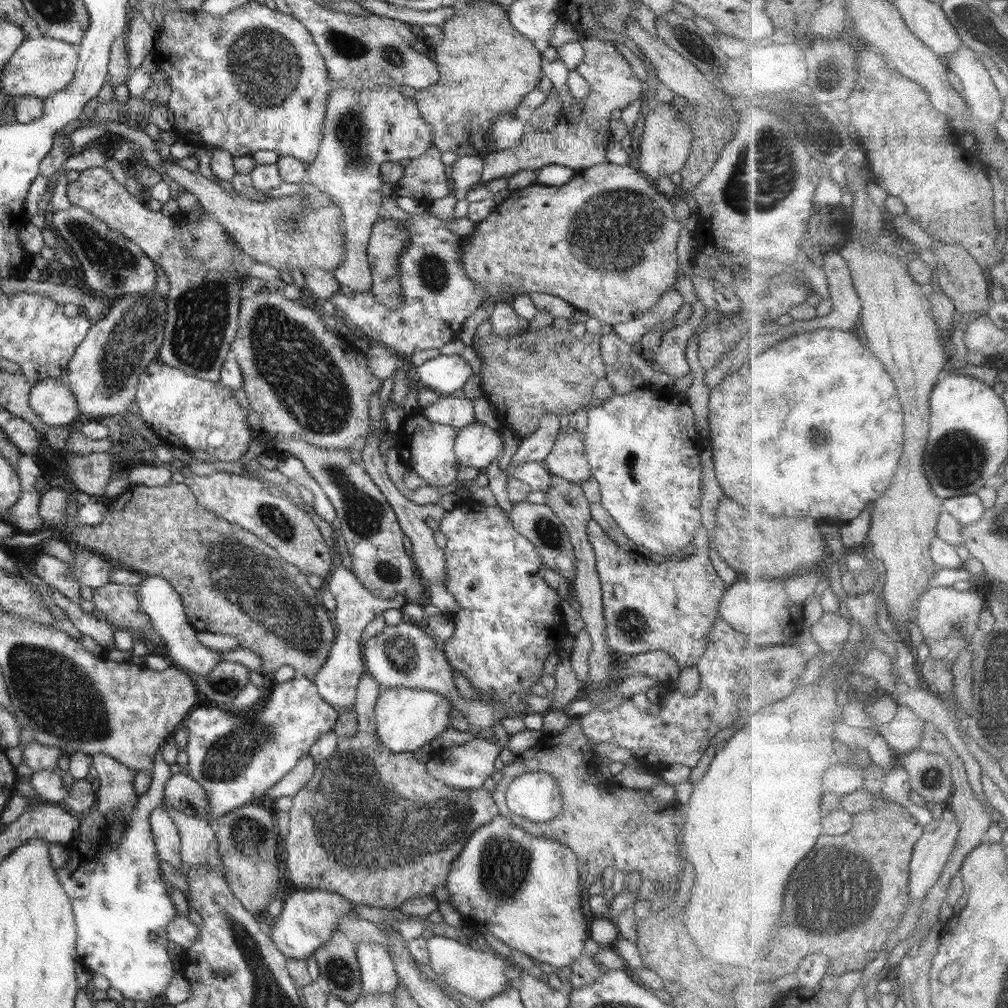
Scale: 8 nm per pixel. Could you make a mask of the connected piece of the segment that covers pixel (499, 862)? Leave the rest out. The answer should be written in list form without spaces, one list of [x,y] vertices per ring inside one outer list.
[[[498,815],[472,833],[458,858],[452,862],[445,884],[450,894],[446,902],[461,914],[464,924],[473,927],[477,934],[485,936],[489,932],[510,948],[560,969],[570,966],[584,954],[584,942],[589,937],[590,914],[585,907],[587,895],[579,882],[578,858],[566,844],[554,838],[532,836],[520,826],[514,826],[508,818]]]

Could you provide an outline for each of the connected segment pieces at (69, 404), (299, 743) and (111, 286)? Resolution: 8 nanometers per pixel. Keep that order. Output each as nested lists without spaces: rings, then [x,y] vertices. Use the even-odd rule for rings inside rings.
[[[64,376],[48,378],[31,386],[28,404],[44,424],[50,426],[71,427],[80,414],[76,398]]]
[[[296,676],[283,683],[270,682],[270,699],[254,714],[252,724],[244,722],[234,712],[221,707],[202,706],[192,710],[184,720],[188,742],[185,750],[188,755],[189,778],[206,792],[210,802],[210,818],[220,818],[228,811],[252,803],[252,799],[264,796],[298,763],[298,759],[309,752],[320,735],[332,731],[339,712],[318,694],[312,678]]]
[[[74,205],[59,211],[50,209],[46,222],[48,228],[51,228],[57,238],[78,258],[87,291],[94,296],[106,296],[114,301],[128,294],[146,294],[156,289],[158,272],[154,261],[136,243],[108,228],[88,210]]]

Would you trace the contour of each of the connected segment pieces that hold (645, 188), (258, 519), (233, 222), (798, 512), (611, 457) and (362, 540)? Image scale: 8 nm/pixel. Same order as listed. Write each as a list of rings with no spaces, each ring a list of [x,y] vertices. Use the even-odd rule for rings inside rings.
[[[603,163],[576,172],[564,186],[535,182],[511,191],[508,198],[488,214],[488,218],[476,223],[472,234],[462,238],[460,257],[466,277],[470,277],[478,287],[484,287],[491,298],[480,305],[466,322],[462,322],[458,338],[465,345],[473,344],[478,326],[490,320],[492,308],[496,304],[508,303],[500,296],[500,292],[507,288],[515,289],[516,297],[532,292],[557,296],[604,324],[614,326],[619,322],[632,322],[648,313],[665,292],[675,288],[679,276],[676,247],[682,227],[670,198],[658,191],[642,172],[628,165]]]
[[[223,471],[204,476],[181,473],[184,484],[194,492],[201,506],[266,542],[281,558],[296,566],[304,575],[316,575],[322,577],[324,582],[327,581],[334,564],[332,553],[312,518],[291,499],[273,496],[266,489],[267,483],[258,477],[251,479]]]
[[[161,161],[160,166],[166,176],[183,186],[187,195],[196,197],[204,210],[224,225],[238,247],[254,262],[288,274],[297,268],[304,274],[310,265],[334,274],[338,265],[344,262],[347,249],[344,214],[340,206],[312,182],[305,180],[302,189],[292,196],[253,201],[236,191],[228,192],[199,172],[186,170],[178,164]]]
[[[826,325],[816,331],[807,331],[790,337],[778,345],[762,353],[756,360],[750,356],[744,364],[732,374],[720,380],[709,392],[708,402],[709,434],[712,442],[712,459],[714,472],[724,496],[740,502],[742,506],[768,510],[768,514],[776,516],[810,516],[821,522],[848,524],[859,518],[866,508],[876,506],[882,496],[886,495],[899,472],[904,458],[907,440],[907,415],[899,394],[898,386],[886,364],[868,344],[854,331],[832,329]]]
[[[638,387],[626,394],[611,396],[607,401],[595,403],[588,408],[586,431],[582,432],[582,440],[590,472],[600,484],[601,506],[610,514],[610,517],[618,524],[627,538],[634,540],[635,544],[648,546],[648,550],[662,554],[664,559],[672,560],[674,557],[685,557],[693,551],[693,537],[702,525],[701,513],[699,512],[700,488],[702,486],[702,465],[700,454],[703,451],[703,438],[694,426],[694,413],[685,396],[681,396],[674,390],[664,388]]]
[[[296,440],[284,444],[288,456],[299,458],[306,470],[321,486],[340,520],[340,533],[352,557],[353,574],[358,582],[376,598],[391,599],[398,594],[406,596],[410,603],[420,605],[424,598],[424,585],[413,559],[403,546],[405,535],[397,522],[396,514],[385,500],[378,485],[364,470],[358,454],[350,450],[326,450]]]

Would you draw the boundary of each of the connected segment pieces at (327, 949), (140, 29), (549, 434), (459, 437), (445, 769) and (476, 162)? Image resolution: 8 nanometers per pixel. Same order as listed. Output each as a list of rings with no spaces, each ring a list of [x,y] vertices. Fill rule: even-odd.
[[[340,929],[313,954],[320,976],[328,981],[328,992],[344,1000],[347,1006],[361,997],[361,976],[356,944]]]
[[[131,5],[130,10],[134,12],[130,20],[127,32],[123,35],[125,38],[125,48],[129,55],[128,68],[133,72],[138,66],[141,66],[148,54],[153,54],[157,34],[155,28],[147,25],[140,9]]]
[[[546,413],[540,419],[540,427],[528,437],[523,437],[511,464],[530,464],[542,462],[554,446],[560,428],[560,420],[556,413]]]
[[[474,421],[457,431],[454,452],[462,466],[487,467],[504,456],[504,443],[497,429]]]
[[[482,737],[474,738],[464,745],[442,749],[440,756],[435,755],[425,764],[428,773],[444,785],[450,786],[450,788],[458,788],[458,790],[476,790],[476,788],[482,787],[485,780],[495,772],[494,760],[496,760],[500,751],[501,746],[499,744],[494,744]]]
[[[473,155],[458,157],[456,163],[448,168],[448,174],[456,188],[455,197],[462,200],[482,180],[483,158]]]

